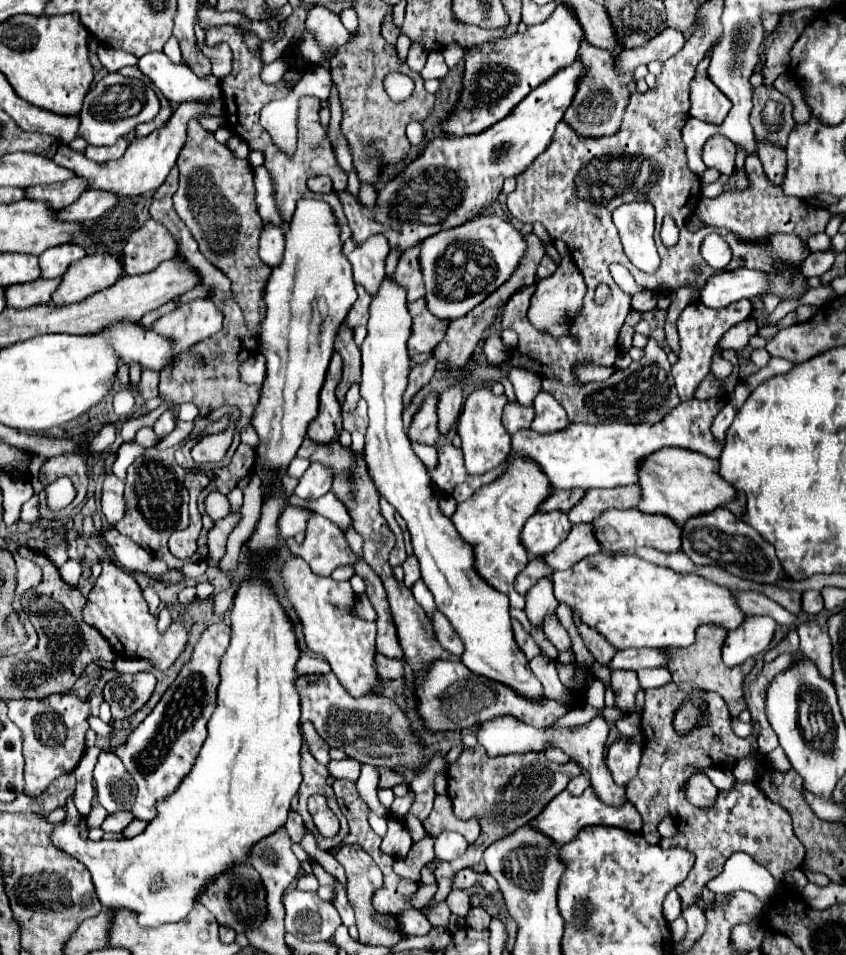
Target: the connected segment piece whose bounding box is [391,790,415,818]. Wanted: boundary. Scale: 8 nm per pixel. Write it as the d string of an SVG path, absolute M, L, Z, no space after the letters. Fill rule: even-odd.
M409 790L405 798L395 798L395 802L391 804L391 812L393 812L395 816L403 818L403 816L409 812L409 808L411 808L411 804L413 804L413 802L415 802L415 792L413 792L413 790Z

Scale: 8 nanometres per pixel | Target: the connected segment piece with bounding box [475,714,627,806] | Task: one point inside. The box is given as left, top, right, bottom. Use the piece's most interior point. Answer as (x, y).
(584, 743)

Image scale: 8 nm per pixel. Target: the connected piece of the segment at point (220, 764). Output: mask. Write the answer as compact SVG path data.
M255 574L255 576L249 576L249 578L243 578L241 584L239 584L239 590L235 594L235 600L233 600L233 610L231 610L231 642L221 658L221 666L219 666L219 676L221 676L221 682L219 682L219 688L217 688L217 708L207 724L207 740L191 768L191 772L183 778L183 782L179 784L179 788L165 800L165 802L159 802L157 804L157 818L149 822L149 826L145 828L143 834L135 836L135 838L123 838L123 840L99 840L99 842L93 842L93 840L83 840L79 838L79 812L75 808L73 803L73 794L67 799L67 818L65 818L65 824L59 826L51 840L57 848L61 848L63 852L75 856L79 862L83 862L87 866L87 870L91 872L91 878L93 878L93 884L95 884L95 892L103 904L103 908L107 910L115 910L115 908L129 908L129 910L135 910L137 916L139 916L139 924L141 926L161 926L161 924L167 924L167 922L179 922L193 906L193 900L197 898L199 890L219 872L231 868L233 864L239 864L247 858L247 852L251 850L251 846L265 838L267 834L273 834L277 828L281 828L287 820L287 814L289 814L289 804L291 804L291 798L297 794L299 790L299 784L301 784L301 772L299 772L299 750L301 750L301 742L303 742L303 736L301 736L301 730L299 730L299 692L295 690L295 680L299 678L297 670L295 670L295 664L301 656L301 650L299 650L299 644L297 644L297 636L295 636L295 626L293 622L289 620L287 612L283 610L271 582L263 576L263 574Z

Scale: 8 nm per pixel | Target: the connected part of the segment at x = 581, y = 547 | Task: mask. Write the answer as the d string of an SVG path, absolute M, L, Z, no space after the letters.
M579 524L571 528L567 540L563 540L553 552L545 554L543 558L553 570L567 570L575 562L599 552L599 540L595 534L591 534L591 524Z

